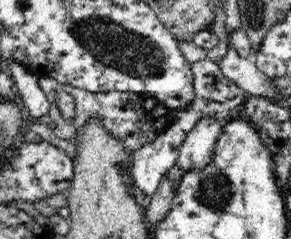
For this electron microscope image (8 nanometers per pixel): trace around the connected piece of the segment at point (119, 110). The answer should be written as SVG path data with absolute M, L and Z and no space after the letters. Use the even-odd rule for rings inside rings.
M50 77L39 78L39 86L45 92L47 99L51 102L49 107L49 117L51 118L51 127L59 139L69 139L75 146L78 144L78 133L91 121L99 120L107 132L115 135L115 139L123 140L124 149L128 150L128 155L139 151L143 145L149 145L159 135L162 134L170 124L173 111L165 104L161 104L159 98L153 95L143 95L129 92L108 91L91 93L71 85L63 85ZM59 91L65 91L73 96L75 104L74 116L67 121L63 118L59 106L54 103L55 95Z

